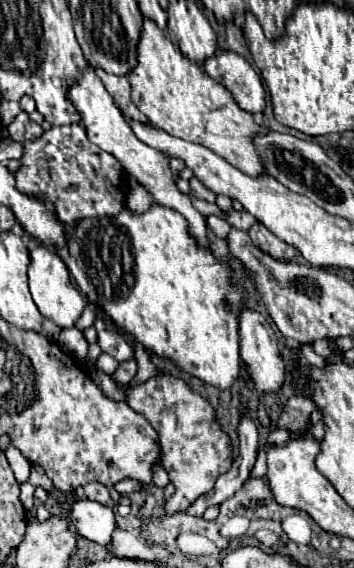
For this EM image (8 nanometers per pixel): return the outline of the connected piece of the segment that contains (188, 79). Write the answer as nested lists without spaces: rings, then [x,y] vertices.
[[[143,19],[141,39],[137,43],[137,65],[127,73],[127,79],[131,85],[131,101],[153,125],[169,135],[211,149],[247,175],[265,173],[253,147],[253,135],[265,133],[267,129],[257,125],[253,115],[243,111],[233,95],[215,79],[209,79],[197,63],[185,59],[177,45],[151,19]]]

